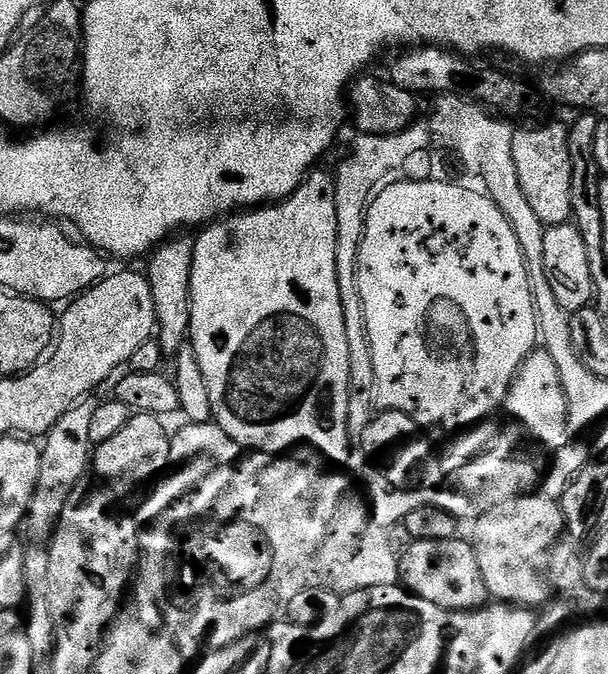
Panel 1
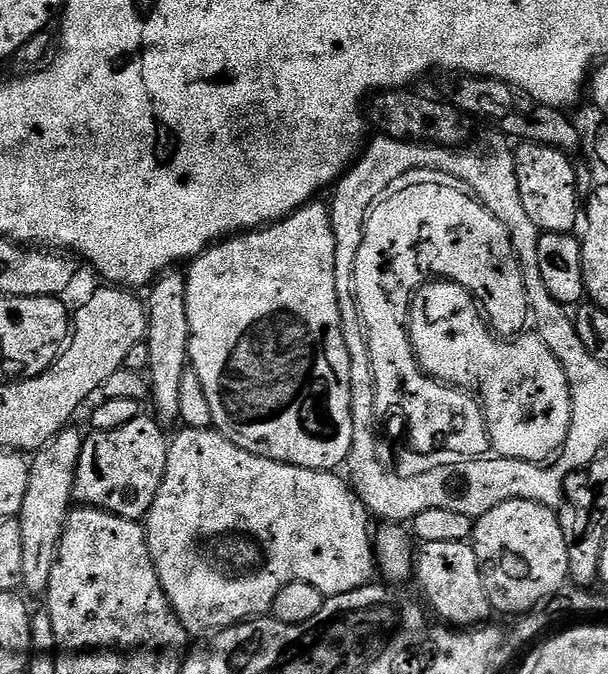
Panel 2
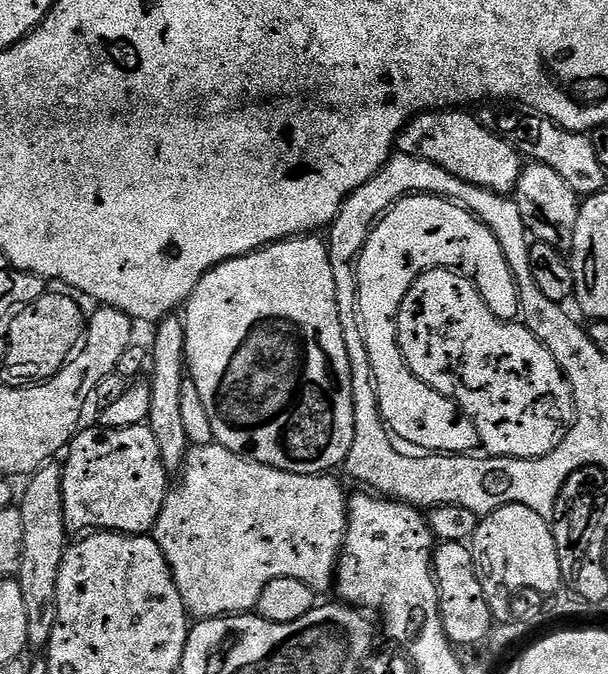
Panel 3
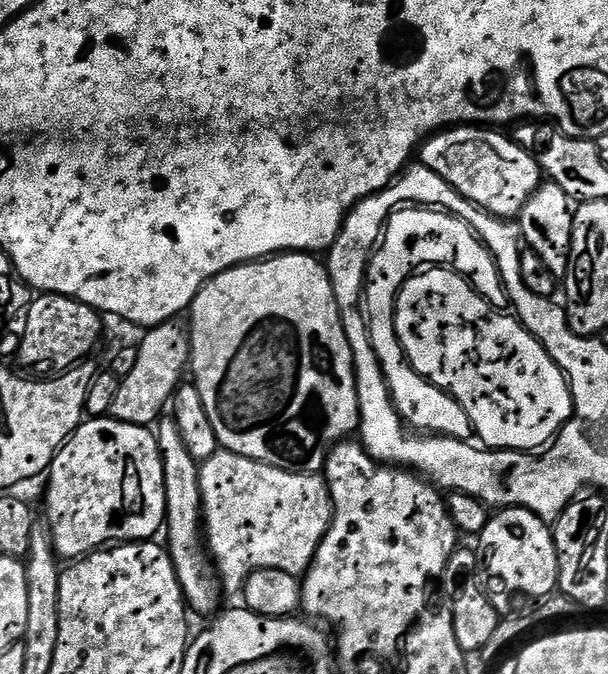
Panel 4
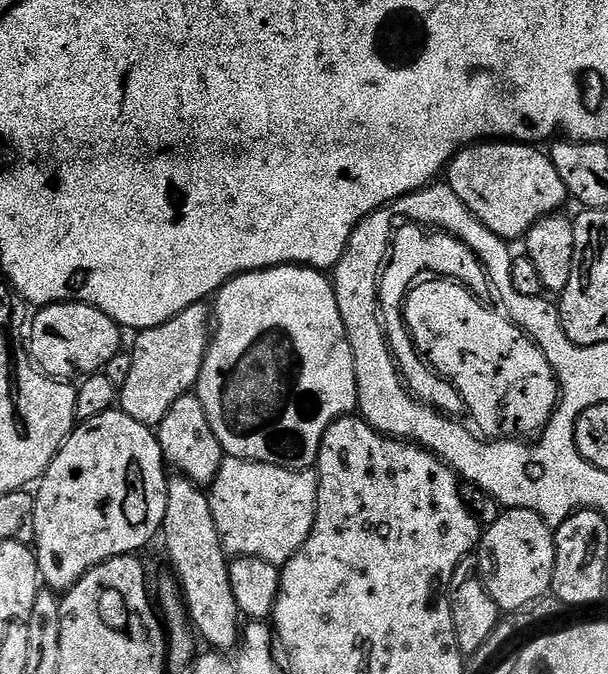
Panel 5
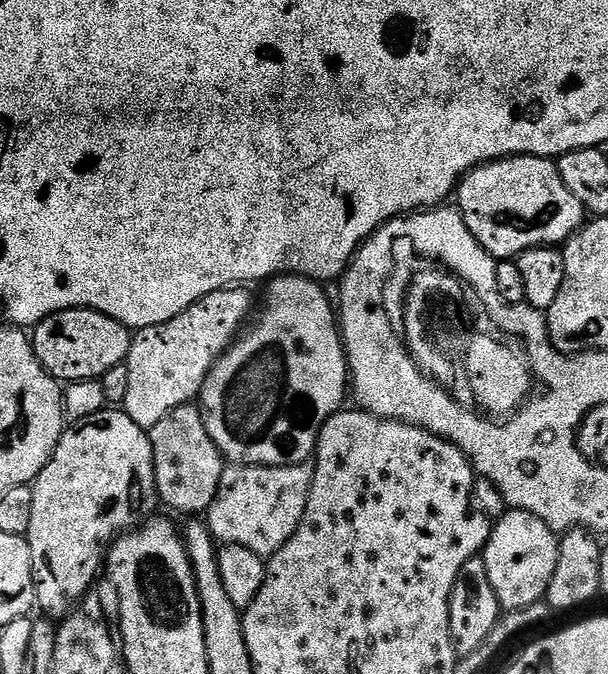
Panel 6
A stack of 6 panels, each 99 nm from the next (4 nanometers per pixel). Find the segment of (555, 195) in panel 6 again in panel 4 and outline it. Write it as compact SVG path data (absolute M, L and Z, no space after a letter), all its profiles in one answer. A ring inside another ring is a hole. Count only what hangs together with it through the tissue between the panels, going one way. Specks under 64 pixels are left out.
M461 124L454 128L446 128L432 133L427 140L421 143L418 149L418 160L423 167L434 170L462 198L474 202L482 210L486 210L495 216L501 216L503 220L512 220L519 217L520 211L530 202L530 198L540 188L542 173L540 161L532 156L520 144L515 144L508 136L503 136L503 131L493 130L488 126L475 124Z

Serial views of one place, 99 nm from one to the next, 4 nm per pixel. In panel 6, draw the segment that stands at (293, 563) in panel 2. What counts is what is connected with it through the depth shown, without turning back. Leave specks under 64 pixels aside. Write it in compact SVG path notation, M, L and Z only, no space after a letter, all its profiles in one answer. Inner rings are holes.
M311 463L291 464L281 468L262 468L258 464L232 464L225 467L218 494L208 507L206 523L212 539L221 545L234 544L271 558L298 530L312 489Z

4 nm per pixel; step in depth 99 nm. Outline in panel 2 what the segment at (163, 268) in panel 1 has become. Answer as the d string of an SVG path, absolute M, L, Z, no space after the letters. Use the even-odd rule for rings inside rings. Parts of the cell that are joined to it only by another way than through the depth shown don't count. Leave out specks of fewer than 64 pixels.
M168 270L156 277L146 296L148 330L146 343L150 350L146 379L150 385L150 405L155 419L161 425L176 424L180 418L178 405L182 391L182 374L189 371L188 340L190 322L186 314L186 290L188 282L183 271Z

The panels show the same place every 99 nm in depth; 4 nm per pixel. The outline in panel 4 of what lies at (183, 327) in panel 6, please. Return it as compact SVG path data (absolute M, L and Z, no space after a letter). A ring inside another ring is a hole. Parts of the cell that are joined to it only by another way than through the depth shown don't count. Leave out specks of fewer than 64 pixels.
M169 322L156 328L147 329L144 337L138 341L138 358L134 361L134 370L120 381L118 398L114 398L111 419L127 424L155 425L165 411L164 403L171 401L177 388L185 379L184 368L190 364L190 336L179 328L179 323Z

